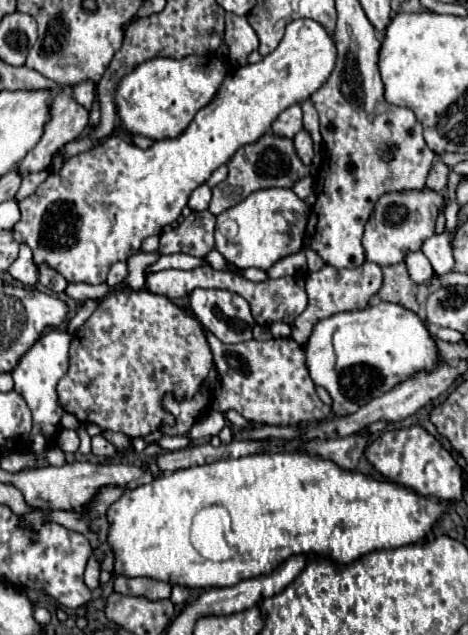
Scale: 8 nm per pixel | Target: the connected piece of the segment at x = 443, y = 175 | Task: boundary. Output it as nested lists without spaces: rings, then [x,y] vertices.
[[[435,161],[427,177],[427,187],[433,191],[443,191],[447,185],[447,175],[449,175],[449,167],[443,161]]]

